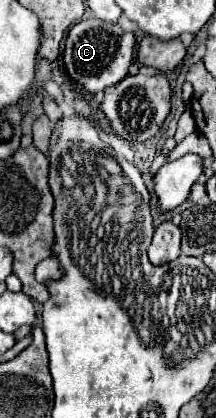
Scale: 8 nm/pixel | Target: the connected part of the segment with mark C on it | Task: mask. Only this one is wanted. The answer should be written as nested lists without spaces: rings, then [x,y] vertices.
[[[89,16],[69,28],[63,62],[67,74],[75,84],[79,84],[89,94],[97,94],[107,86],[121,82],[127,76],[129,66],[133,62],[133,50],[135,50],[135,36],[131,32],[123,32],[119,24],[111,24],[107,20]]]

